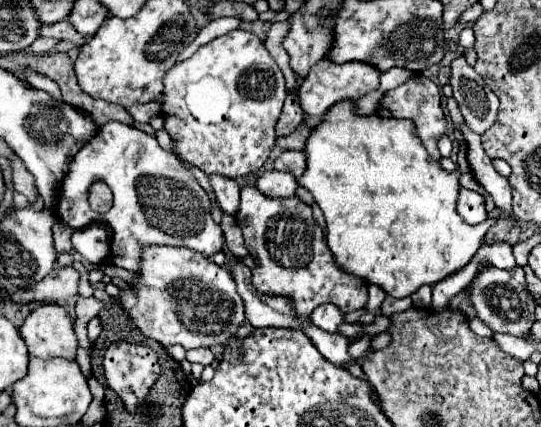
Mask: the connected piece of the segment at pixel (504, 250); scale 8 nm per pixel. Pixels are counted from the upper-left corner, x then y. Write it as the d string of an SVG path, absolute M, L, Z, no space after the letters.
M493 241L493 243L483 243L479 247L477 255L459 273L473 277L483 261L489 261L491 265L495 265L499 269L513 269L515 267L515 257L513 257L511 245L505 241Z

